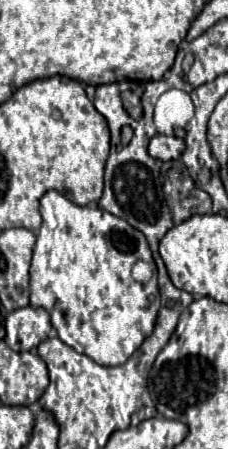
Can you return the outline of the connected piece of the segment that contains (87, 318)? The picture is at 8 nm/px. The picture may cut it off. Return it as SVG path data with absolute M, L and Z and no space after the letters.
M47 191L41 197L41 215L43 225L37 233L37 245L31 261L31 305L49 311L57 337L77 353L85 353L99 365L125 363L151 335L159 313L157 275L153 275L147 283L137 283L131 277L131 267L135 261L155 265L145 235L127 221L99 207L75 205L59 191Z

